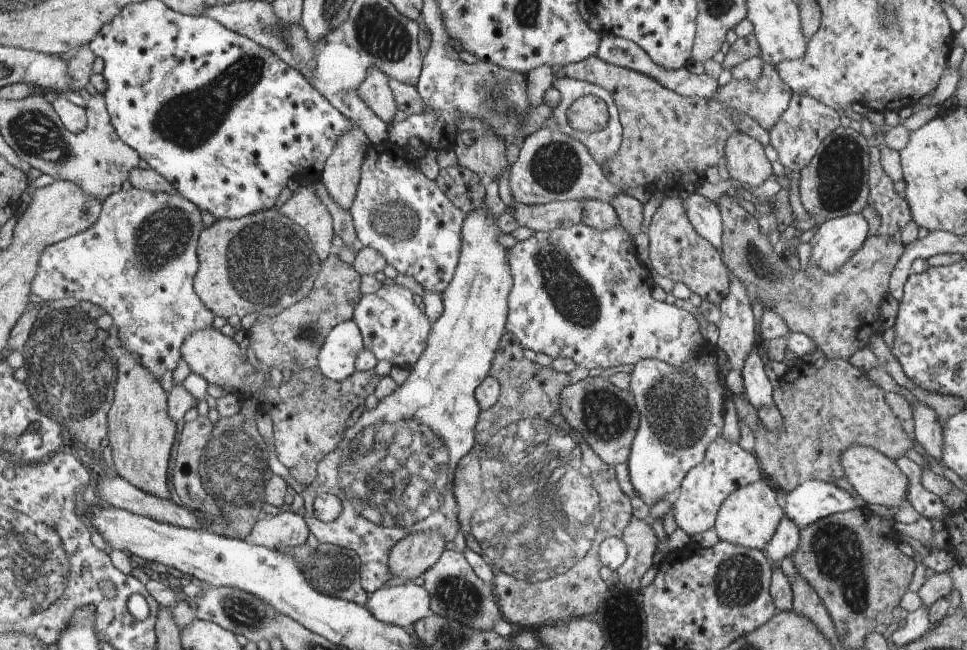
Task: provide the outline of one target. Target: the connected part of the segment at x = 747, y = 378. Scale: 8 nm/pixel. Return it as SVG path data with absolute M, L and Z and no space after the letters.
M756 349L752 350L749 357L745 359L743 368L743 385L747 394L747 400L754 405L757 410L764 407L774 407L772 400L772 384L766 378L764 364L760 356L756 354Z

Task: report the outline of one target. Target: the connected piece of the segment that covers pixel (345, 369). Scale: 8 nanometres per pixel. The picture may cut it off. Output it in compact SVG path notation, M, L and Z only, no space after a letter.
M349 320L340 323L325 340L317 356L317 366L329 379L343 381L356 370L358 355L364 350L364 337L356 322Z

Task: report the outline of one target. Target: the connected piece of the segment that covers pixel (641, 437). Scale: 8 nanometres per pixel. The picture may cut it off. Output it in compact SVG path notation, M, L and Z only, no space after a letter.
M705 344L701 356L694 365L678 368L660 359L644 359L635 363L631 374L630 389L636 396L637 407L640 409L641 424L637 430L637 436L633 440L633 451L627 460L629 466L630 482L635 494L642 502L656 504L666 497L673 498L685 480L685 476L704 462L708 446L720 434L720 428L724 424L724 390L718 380L718 368L716 368L716 346Z

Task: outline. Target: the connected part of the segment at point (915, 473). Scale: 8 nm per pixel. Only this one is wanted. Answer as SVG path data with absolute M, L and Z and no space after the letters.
M899 456L894 462L898 468L907 476L908 486L906 502L927 519L944 518L945 504L942 499L933 492L930 492L921 481L923 470L922 467L908 457Z

